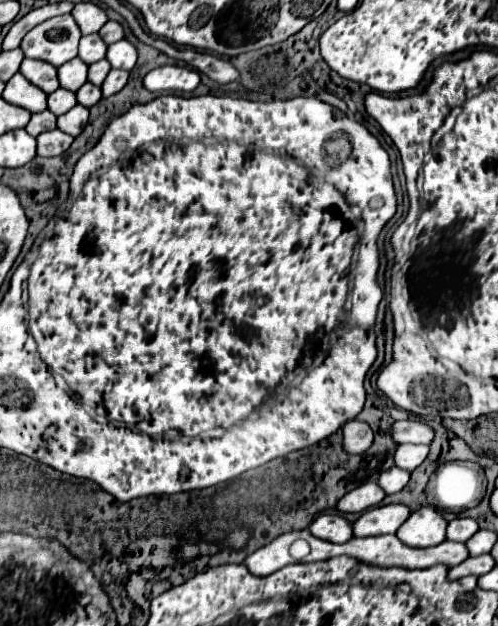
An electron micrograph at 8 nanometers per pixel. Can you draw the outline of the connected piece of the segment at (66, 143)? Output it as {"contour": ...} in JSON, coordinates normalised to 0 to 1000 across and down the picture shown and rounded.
{"contour":[[[122,208],[86,211],[74,217],[74,246],[78,249],[118,249],[143,233],[147,220]]]}

